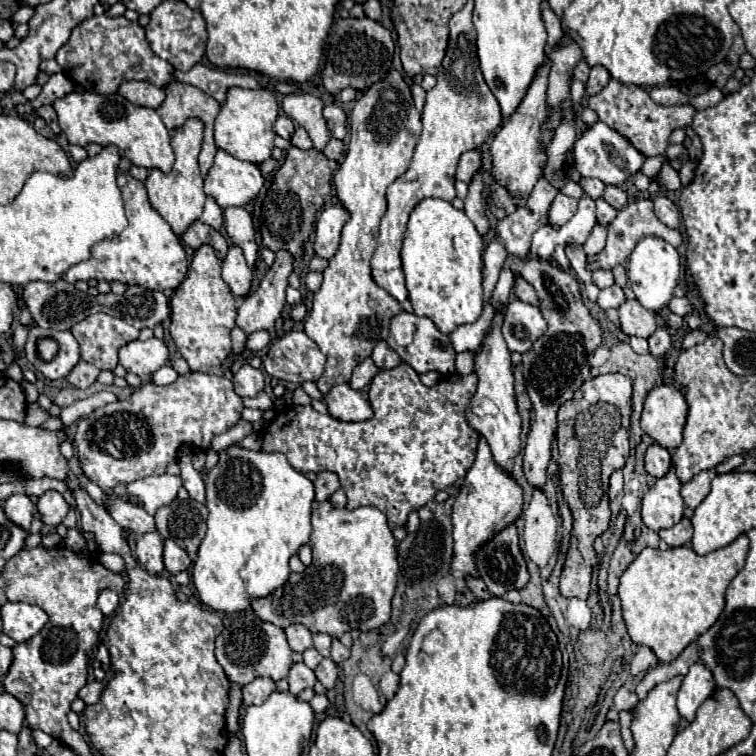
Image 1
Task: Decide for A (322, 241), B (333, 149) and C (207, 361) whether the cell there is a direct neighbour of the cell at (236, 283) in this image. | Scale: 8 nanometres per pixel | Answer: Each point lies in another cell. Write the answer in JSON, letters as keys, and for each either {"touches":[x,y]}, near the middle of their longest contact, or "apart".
{"A":"apart","B":"apart","C":{"touches":[226,282]}}

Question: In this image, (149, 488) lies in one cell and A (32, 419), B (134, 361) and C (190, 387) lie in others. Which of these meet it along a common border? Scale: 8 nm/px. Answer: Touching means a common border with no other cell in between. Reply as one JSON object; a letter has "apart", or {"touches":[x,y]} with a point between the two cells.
{"A":"apart","B":"apart","C":{"touches":[146,476]}}

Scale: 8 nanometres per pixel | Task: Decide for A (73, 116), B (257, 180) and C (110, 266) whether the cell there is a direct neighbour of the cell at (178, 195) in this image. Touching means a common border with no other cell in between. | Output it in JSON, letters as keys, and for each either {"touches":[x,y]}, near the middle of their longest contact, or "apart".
{"A":{"touches":[174,158]},"B":{"touches":[203,187]},"C":{"touches":[158,212]}}

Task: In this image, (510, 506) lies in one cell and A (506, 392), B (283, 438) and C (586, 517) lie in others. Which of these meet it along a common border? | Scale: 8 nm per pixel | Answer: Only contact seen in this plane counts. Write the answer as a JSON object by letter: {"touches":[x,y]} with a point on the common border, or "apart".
{"A":{"touches":[493,457]},"B":{"touches":[473,461]},"C":"apart"}

